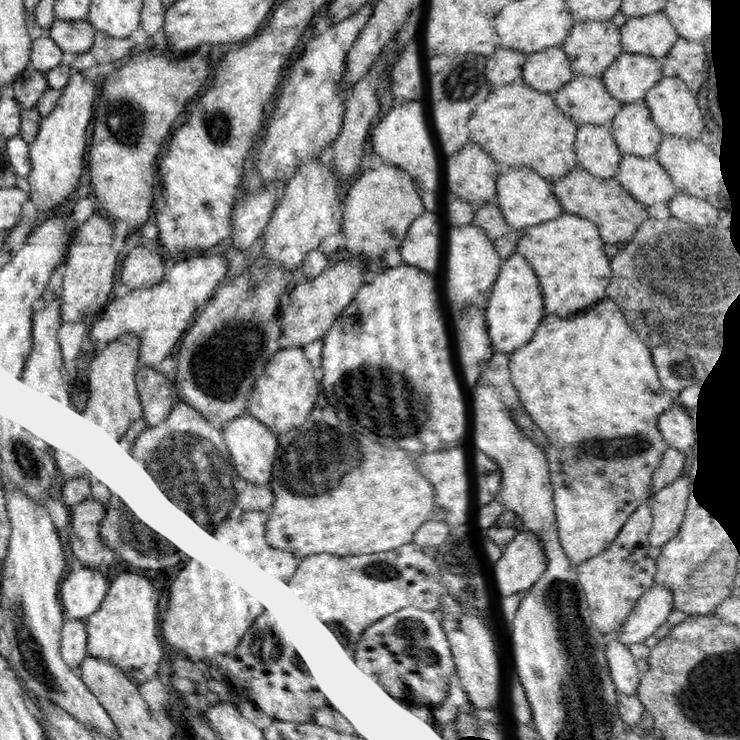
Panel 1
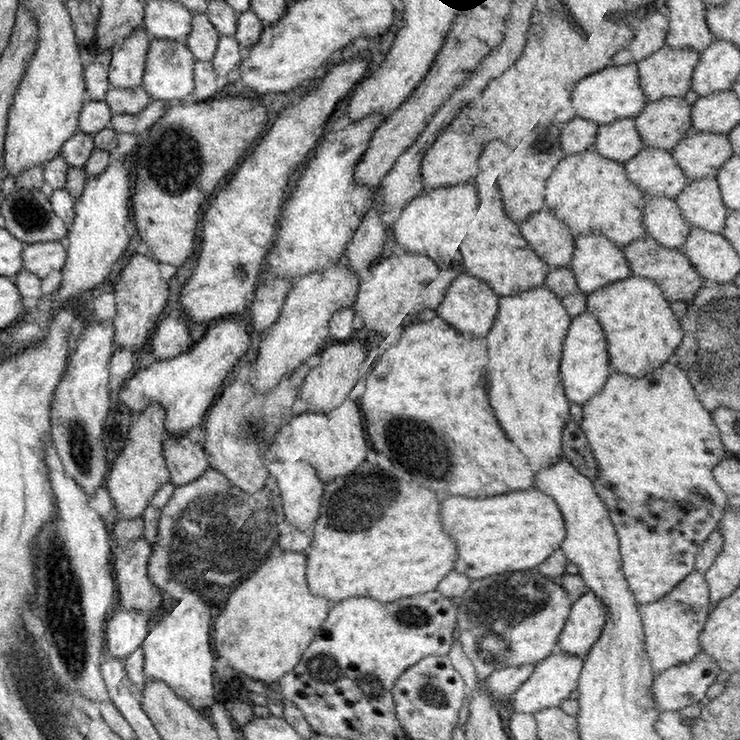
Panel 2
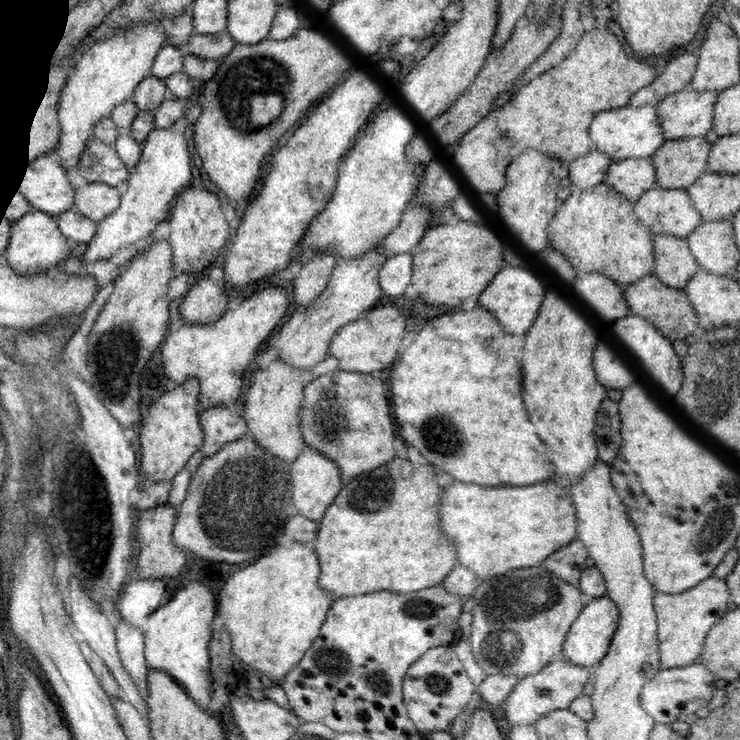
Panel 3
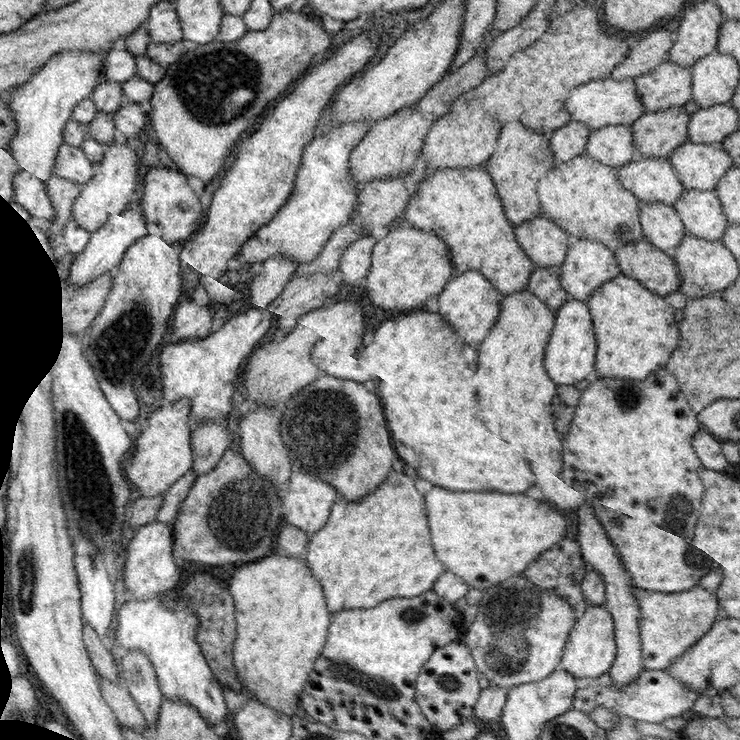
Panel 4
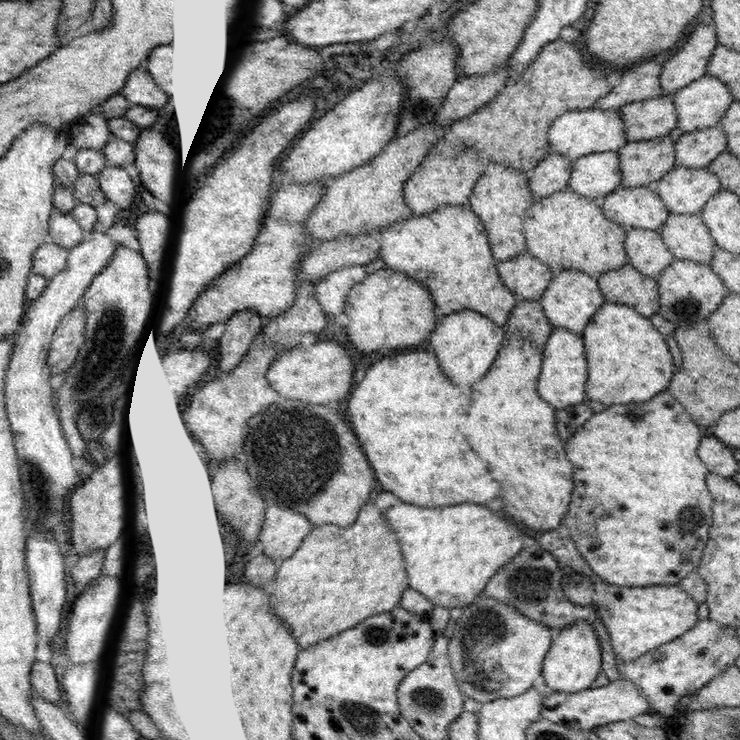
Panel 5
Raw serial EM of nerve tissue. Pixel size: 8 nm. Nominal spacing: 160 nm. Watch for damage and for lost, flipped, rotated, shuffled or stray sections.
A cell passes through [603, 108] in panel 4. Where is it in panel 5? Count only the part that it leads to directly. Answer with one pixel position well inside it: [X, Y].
[580, 133]

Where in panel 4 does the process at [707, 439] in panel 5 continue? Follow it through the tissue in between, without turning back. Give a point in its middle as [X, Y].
[709, 449]

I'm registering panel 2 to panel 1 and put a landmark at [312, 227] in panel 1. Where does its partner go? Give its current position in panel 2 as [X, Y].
[343, 293]

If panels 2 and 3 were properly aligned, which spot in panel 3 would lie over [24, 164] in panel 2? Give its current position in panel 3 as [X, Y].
[95, 100]

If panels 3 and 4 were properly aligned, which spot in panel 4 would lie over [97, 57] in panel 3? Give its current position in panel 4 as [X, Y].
[59, 55]

